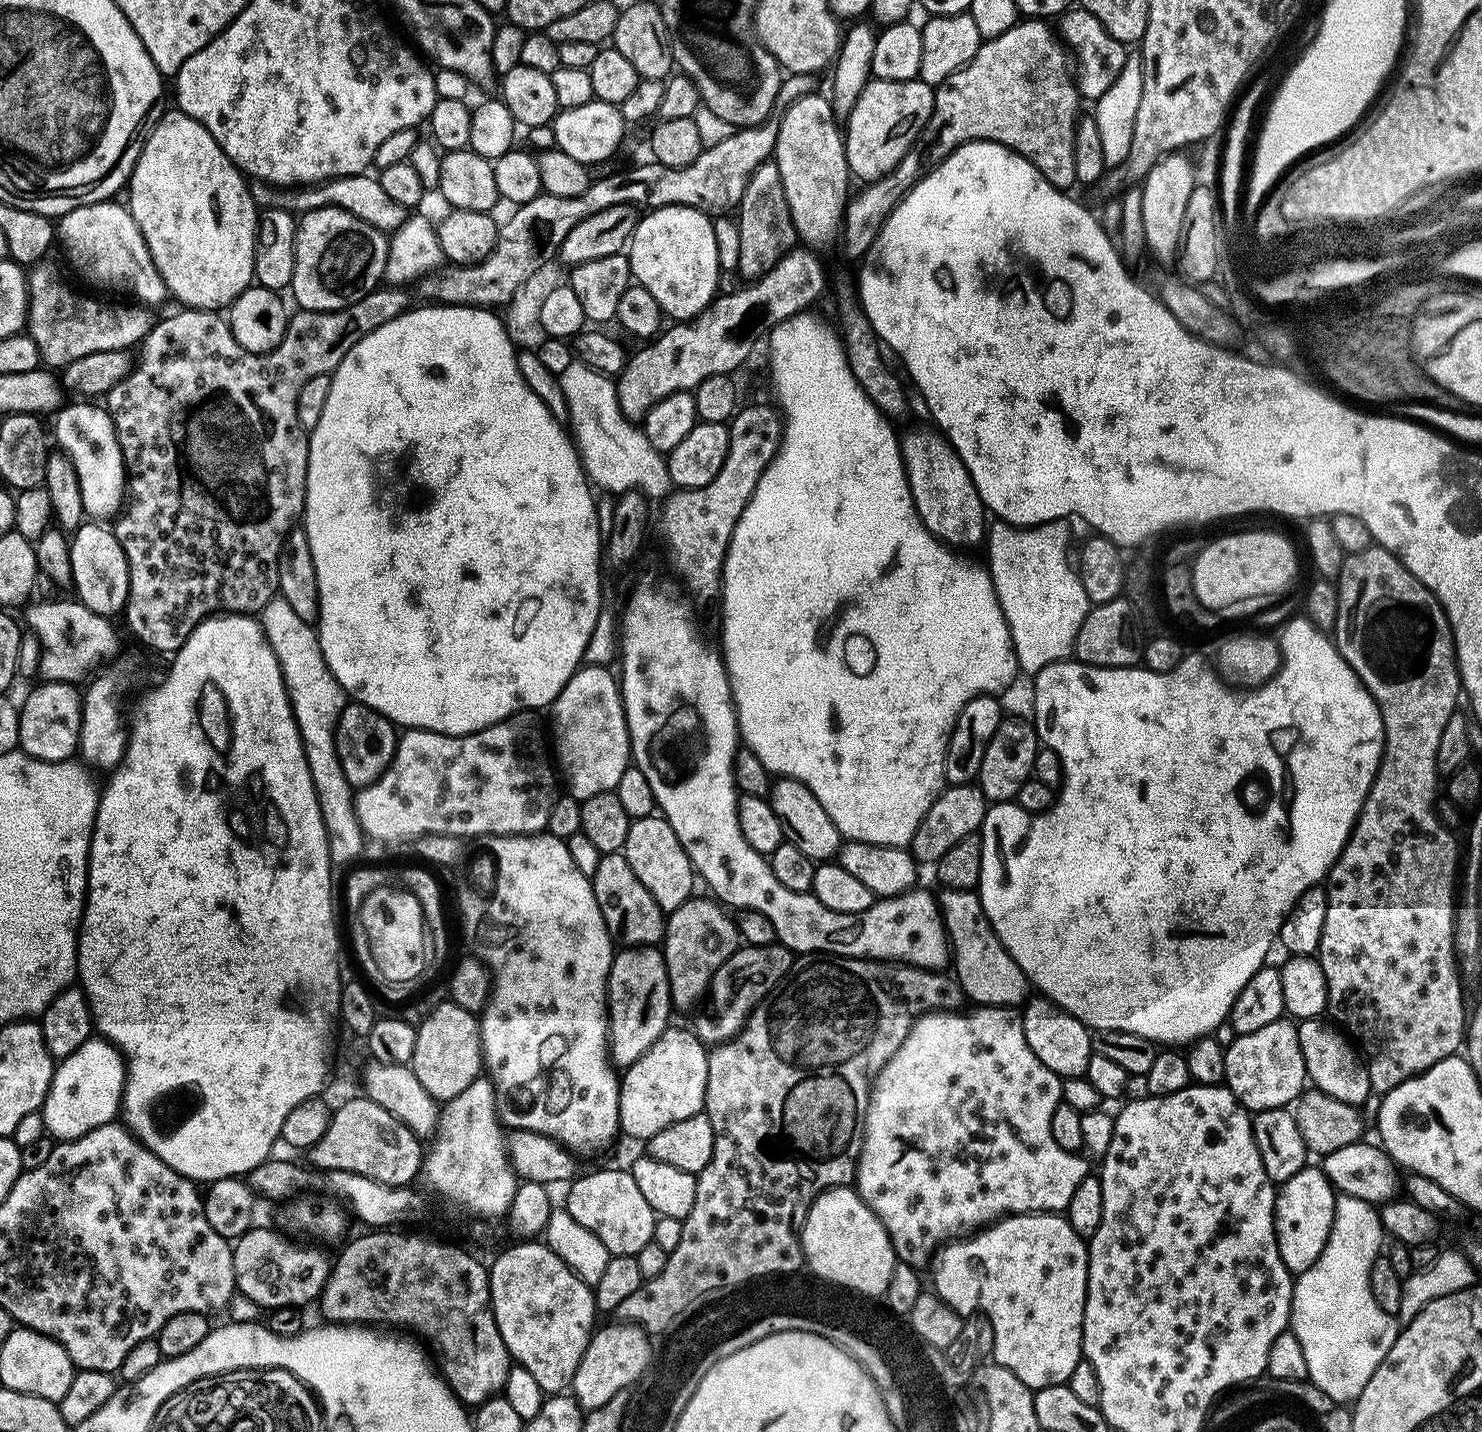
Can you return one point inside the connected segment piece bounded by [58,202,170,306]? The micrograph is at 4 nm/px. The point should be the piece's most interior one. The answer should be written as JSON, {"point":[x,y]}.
{"point":[102,241]}

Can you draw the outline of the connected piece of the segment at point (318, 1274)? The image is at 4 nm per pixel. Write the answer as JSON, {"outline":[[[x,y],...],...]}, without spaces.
{"outline":[[[259,1226],[249,1228],[235,1240],[232,1244],[232,1261],[239,1295],[247,1303],[249,1300],[260,1308],[288,1308],[291,1304],[304,1304],[307,1300],[315,1301],[320,1291],[324,1289],[324,1283],[327,1282],[330,1271],[329,1260],[327,1261],[320,1253],[298,1248],[278,1233]]]}

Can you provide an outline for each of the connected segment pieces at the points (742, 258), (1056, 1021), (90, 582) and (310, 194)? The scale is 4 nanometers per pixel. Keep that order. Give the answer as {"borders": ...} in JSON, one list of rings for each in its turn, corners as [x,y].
{"borders":[[[[775,162],[763,164],[754,172],[738,205],[740,212],[740,253],[736,264],[744,282],[755,282],[781,258],[797,247],[798,237],[786,202],[780,171]]],[[[1047,998],[1029,999],[1022,1008],[1022,1019],[1024,1022],[1024,1033],[1026,1042],[1030,1042],[1030,1050],[1054,1074],[1061,1078],[1080,1078],[1088,1071],[1088,1063],[1092,1057],[1093,1033],[1087,1024],[1083,1024],[1077,1016],[1059,1008]]],[[[84,522],[75,529],[70,540],[70,562],[74,566],[74,592],[77,592],[79,603],[94,610],[94,614],[116,618],[119,612],[121,615],[125,611],[128,602],[128,559],[115,531],[104,527],[108,526],[100,522]]],[[[368,175],[338,176],[334,180],[301,190],[279,190],[273,185],[256,182],[251,185],[250,191],[261,209],[285,208],[290,213],[303,214],[311,212],[313,208],[341,208],[378,231],[393,234],[410,216],[409,209],[398,206],[398,202],[394,202],[394,198],[389,198],[386,190],[382,190],[379,179],[375,175]]]]}

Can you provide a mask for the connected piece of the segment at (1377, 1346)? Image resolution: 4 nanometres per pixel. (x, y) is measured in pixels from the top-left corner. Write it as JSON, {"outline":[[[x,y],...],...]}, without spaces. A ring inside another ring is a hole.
{"outline":[[[1337,1195],[1336,1209],[1334,1210],[1334,1222],[1332,1229],[1328,1235],[1326,1246],[1322,1250],[1322,1254],[1314,1262],[1314,1266],[1310,1266],[1306,1271],[1299,1273],[1295,1277],[1294,1287],[1292,1289],[1292,1315],[1290,1317],[1290,1331],[1298,1338],[1298,1342],[1302,1342],[1302,1354],[1306,1354],[1306,1366],[1308,1367],[1308,1380],[1318,1385],[1326,1394],[1330,1394],[1333,1402],[1352,1402],[1359,1396],[1360,1391],[1366,1386],[1366,1382],[1370,1382],[1370,1378],[1374,1374],[1374,1370],[1378,1370],[1378,1366],[1382,1362],[1382,1358],[1386,1358],[1386,1354],[1390,1350],[1390,1346],[1394,1346],[1398,1335],[1397,1317],[1386,1314],[1386,1310],[1382,1310],[1382,1306],[1378,1306],[1378,1302],[1374,1302],[1374,1294],[1370,1294],[1370,1270],[1372,1264],[1376,1261],[1376,1257],[1381,1255],[1382,1246],[1385,1243],[1386,1233],[1384,1225],[1380,1223],[1379,1211],[1373,1205],[1367,1204],[1362,1198],[1357,1196]]]}

